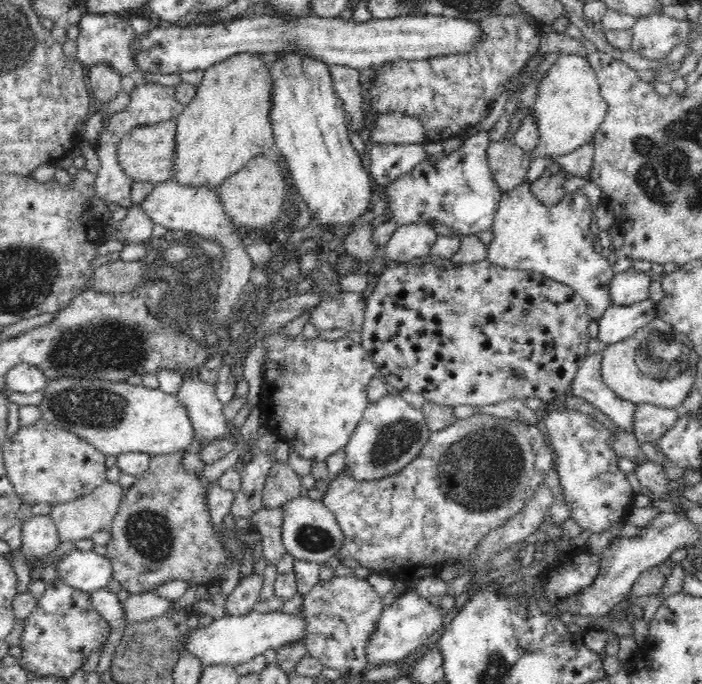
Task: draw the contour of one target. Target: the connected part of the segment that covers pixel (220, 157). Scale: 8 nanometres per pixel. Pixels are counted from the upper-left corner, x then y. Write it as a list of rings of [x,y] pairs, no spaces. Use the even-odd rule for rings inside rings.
[[[237,53],[205,71],[195,97],[177,116],[178,159],[174,180],[180,184],[219,187],[249,160],[275,143],[271,123],[275,79],[258,53]]]

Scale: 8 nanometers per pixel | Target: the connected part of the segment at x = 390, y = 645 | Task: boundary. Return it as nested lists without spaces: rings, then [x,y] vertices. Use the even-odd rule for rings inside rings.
[[[409,591],[398,596],[391,605],[383,607],[372,636],[364,644],[368,667],[393,664],[406,658],[413,650],[424,645],[443,625],[443,617],[441,608],[430,603],[418,592]]]

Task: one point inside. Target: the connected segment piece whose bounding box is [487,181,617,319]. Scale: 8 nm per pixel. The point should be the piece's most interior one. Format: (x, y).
(557, 241)

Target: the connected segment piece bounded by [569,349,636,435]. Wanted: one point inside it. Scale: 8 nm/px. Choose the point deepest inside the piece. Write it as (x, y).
(588, 384)

